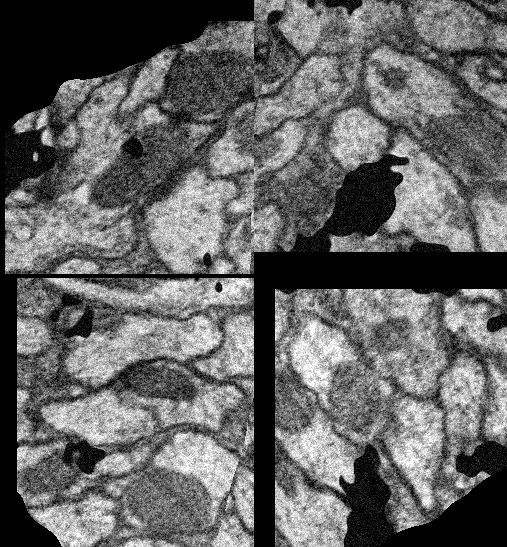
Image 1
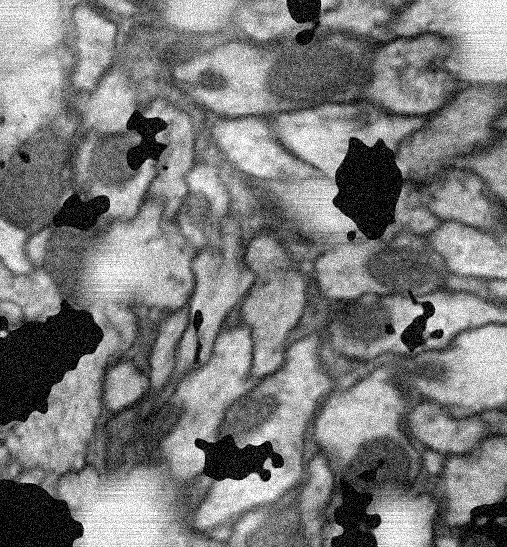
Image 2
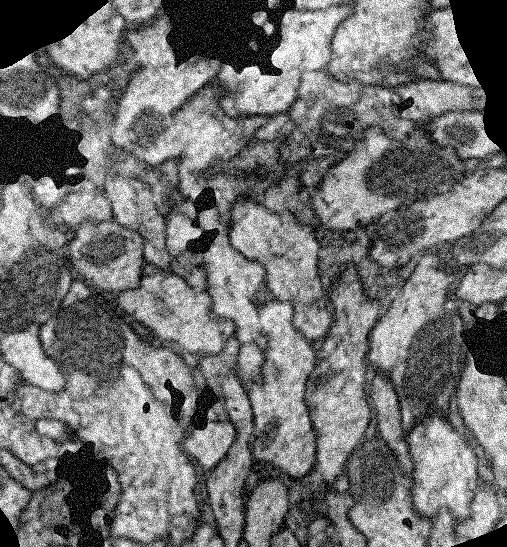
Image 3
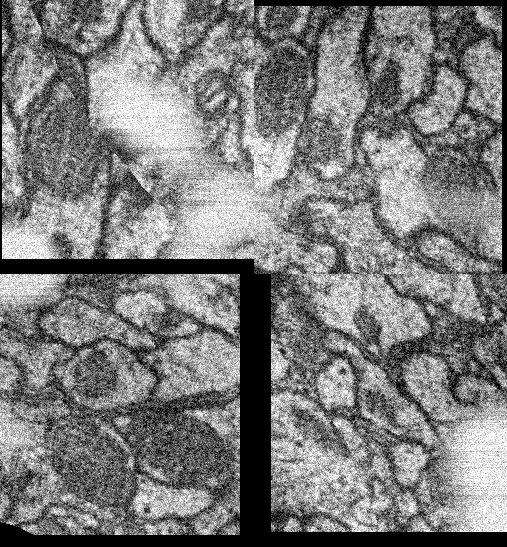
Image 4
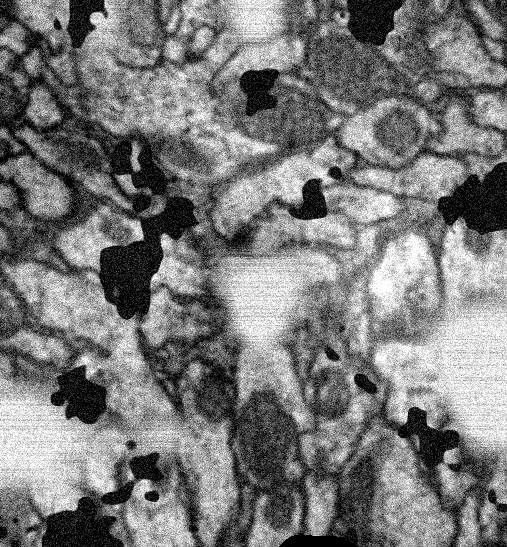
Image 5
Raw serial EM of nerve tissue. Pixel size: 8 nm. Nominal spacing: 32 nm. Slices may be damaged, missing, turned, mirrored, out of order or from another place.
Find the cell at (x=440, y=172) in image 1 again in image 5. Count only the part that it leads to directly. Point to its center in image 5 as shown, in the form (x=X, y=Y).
(x=421, y=392)

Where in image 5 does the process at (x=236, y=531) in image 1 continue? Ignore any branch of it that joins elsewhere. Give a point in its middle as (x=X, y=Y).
(x=54, y=487)

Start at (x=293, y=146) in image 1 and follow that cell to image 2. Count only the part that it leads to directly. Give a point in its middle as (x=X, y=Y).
(x=207, y=204)

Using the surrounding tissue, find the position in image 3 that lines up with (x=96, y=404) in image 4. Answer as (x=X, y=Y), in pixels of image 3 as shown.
(x=81, y=262)

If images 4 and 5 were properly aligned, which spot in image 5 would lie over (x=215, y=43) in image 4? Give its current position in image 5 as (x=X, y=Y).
(x=340, y=441)

